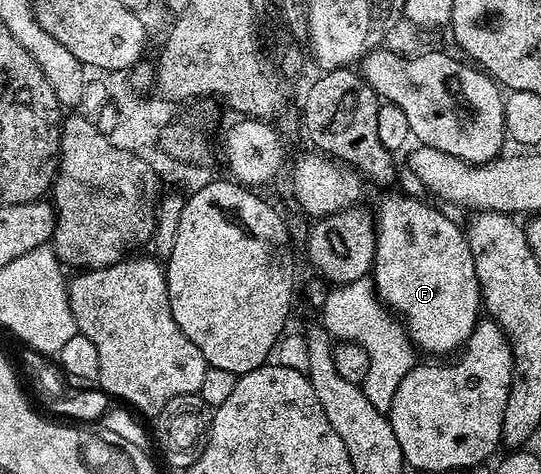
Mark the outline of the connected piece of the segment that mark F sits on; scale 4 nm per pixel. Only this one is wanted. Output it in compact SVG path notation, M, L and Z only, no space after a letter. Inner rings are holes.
M395 192L386 193L389 195L375 209L377 243L371 281L377 287L377 295L399 316L409 341L418 351L426 350L429 354L460 351L477 327L483 310L479 280L475 276L475 260L471 256L466 231L462 227L460 230L443 211L428 206L423 199L391 193Z

